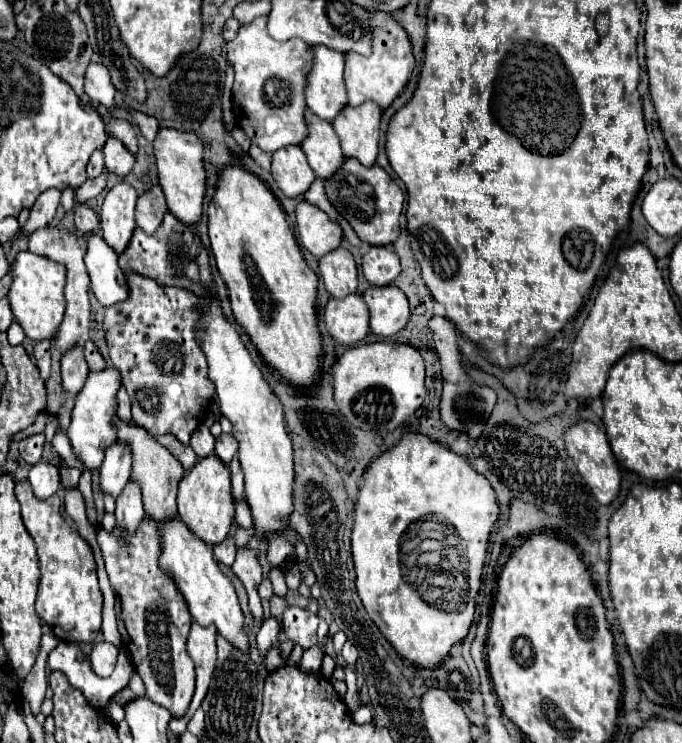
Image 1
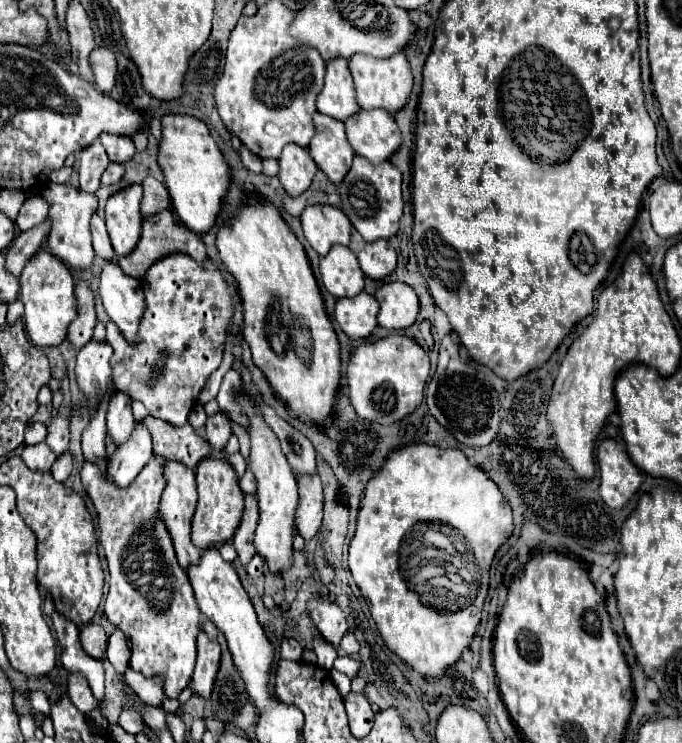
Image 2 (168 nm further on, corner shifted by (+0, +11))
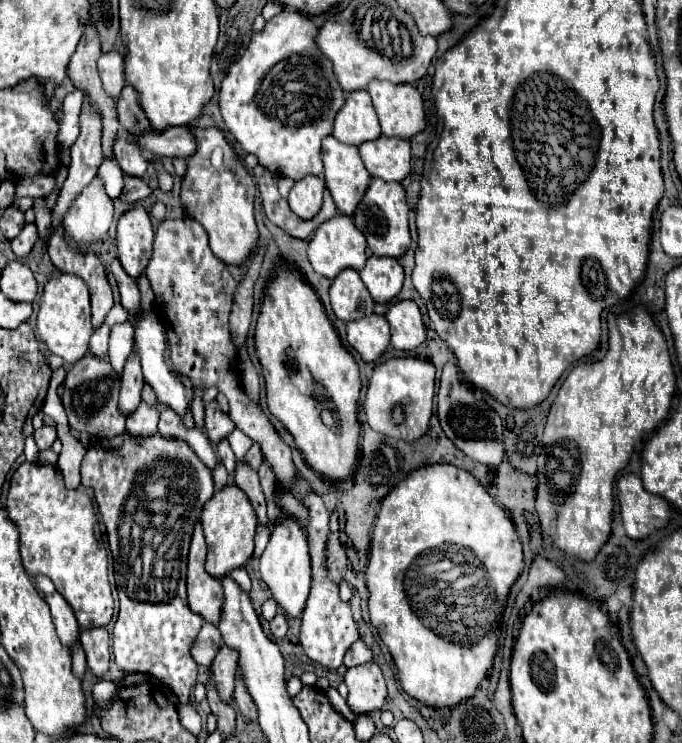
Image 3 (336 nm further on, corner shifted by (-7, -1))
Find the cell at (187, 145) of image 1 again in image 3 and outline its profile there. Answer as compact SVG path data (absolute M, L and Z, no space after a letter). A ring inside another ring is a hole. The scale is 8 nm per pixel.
M195 128L193 130L199 146L197 152L187 160L187 176L183 178L181 202L189 218L201 222L209 234L209 246L213 254L233 266L243 266L247 258L255 252L259 232L253 216L255 182L249 170L239 162L233 148L227 144L225 136L217 128ZM215 150L223 152L221 164L213 164L211 156Z

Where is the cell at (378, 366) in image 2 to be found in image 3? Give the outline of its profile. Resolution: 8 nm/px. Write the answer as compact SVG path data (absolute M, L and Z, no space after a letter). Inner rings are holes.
M391 358L377 364L369 380L365 396L367 422L373 430L393 436L395 440L413 442L421 438L433 414L433 394L435 394L435 366L421 358Z

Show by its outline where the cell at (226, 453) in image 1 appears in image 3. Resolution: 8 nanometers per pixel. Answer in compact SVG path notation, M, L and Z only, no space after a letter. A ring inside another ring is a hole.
M211 402L205 406L205 428L207 436L213 444L217 444L221 438L229 436L229 432L235 430L235 424L229 414L225 414L217 402Z

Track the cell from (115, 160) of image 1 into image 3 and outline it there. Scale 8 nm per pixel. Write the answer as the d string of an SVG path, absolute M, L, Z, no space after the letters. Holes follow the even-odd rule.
M119 138L117 144L113 146L115 152L115 160L121 166L121 170L129 176L143 176L147 170L147 156L143 154L143 150L139 148L137 142L133 142L133 138Z

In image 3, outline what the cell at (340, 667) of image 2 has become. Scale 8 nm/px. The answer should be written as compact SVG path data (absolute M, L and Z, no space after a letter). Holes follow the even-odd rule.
M375 662L349 668L345 684L349 688L347 704L355 714L373 714L383 708L387 700L387 686L381 668Z

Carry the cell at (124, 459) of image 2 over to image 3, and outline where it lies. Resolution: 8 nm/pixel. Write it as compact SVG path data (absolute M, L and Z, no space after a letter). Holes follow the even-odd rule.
M141 400L139 406L127 416L127 430L133 436L153 434L153 432L157 432L157 420L159 420L157 408L147 404L145 400Z

